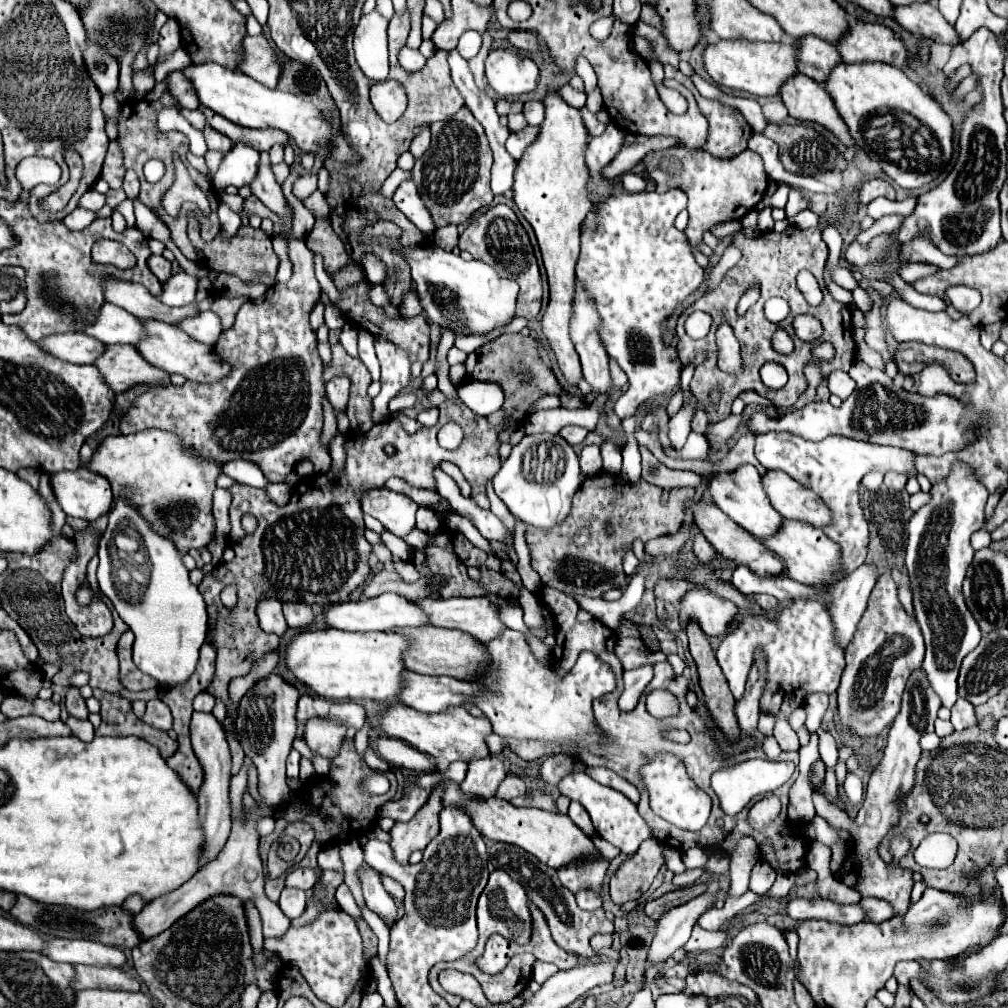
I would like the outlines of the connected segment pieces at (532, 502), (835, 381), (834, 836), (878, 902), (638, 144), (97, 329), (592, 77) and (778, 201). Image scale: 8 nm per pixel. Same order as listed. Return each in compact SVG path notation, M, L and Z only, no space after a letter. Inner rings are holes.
M541 433L541 435L525 435L513 449L511 449L511 455L501 463L501 469L495 473L493 477L493 489L497 493L497 497L507 505L507 509L513 513L515 519L523 521L525 525L533 525L533 527L539 527L539 529L551 529L555 525L559 525L561 521L565 521L567 513L571 511L571 499L575 495L575 491L579 489L581 481L579 481L579 475L581 475L581 469L579 469L579 457L575 453L575 449L563 441L559 435L549 435L549 433ZM539 441L555 441L563 447L563 453L565 453L565 473L551 485L537 485L537 483L531 483L523 477L521 473L521 461L523 461L523 455L525 451L539 443Z
M833 371L829 375L829 391L845 401L855 391L855 381L845 371Z
M815 817L813 821L813 827L815 827L815 833L817 833L817 841L827 845L827 847L833 847L833 843L837 843L839 840L839 835L835 829L831 829L827 823L823 823L821 817Z
M865 897L861 899L861 905L863 909L867 911L867 919L865 921L885 921L889 917L893 917L893 909L891 909L891 903L889 901L883 901L883 899L873 899L873 897Z
M627 135L623 149L619 155L603 169L603 175L609 179L619 177L621 173L629 173L647 153L675 147L677 141L671 141L671 137L647 137L647 135Z
M105 303L95 319L95 323L85 327L85 333L107 343L131 343L135 345L137 341L141 341L145 337L145 329L143 329L143 321L137 319L135 315L127 313L123 307Z
M583 57L577 59L575 73L583 79L583 83L585 83L585 93L591 93L591 91L597 87L597 75L595 75L595 71L593 71L593 67L589 65L587 59L583 59Z
M780 185L772 196L764 195L763 199L757 204L756 209L761 211L768 206L784 209L790 190L791 188L788 185Z

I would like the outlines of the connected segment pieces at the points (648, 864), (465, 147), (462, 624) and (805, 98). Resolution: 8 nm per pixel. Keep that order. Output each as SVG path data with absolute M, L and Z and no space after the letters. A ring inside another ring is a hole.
M657 839L643 841L637 853L631 855L631 859L627 859L609 881L613 903L623 905L625 901L641 897L651 887L663 863L663 843Z
M461 107L459 113L449 121L431 123L431 147L421 159L417 159L413 167L413 181L417 183L417 189L437 227L447 223L459 225L467 221L479 207L491 205L491 163L493 157L485 131L467 107Z
M459 597L459 599L425 599L419 601L435 627L461 629L475 635L479 641L491 641L503 629L499 623L499 607L487 597Z
M801 73L791 77L791 81L787 81L781 89L781 99L791 117L799 121L819 123L827 131L831 131L843 145L855 145L845 121L839 117L835 103L831 101L831 95L811 77Z

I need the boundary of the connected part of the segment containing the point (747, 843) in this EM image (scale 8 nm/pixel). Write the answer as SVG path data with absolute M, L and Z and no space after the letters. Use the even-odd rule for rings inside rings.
M743 837L735 849L735 853L731 853L731 889L729 895L743 895L749 887L749 875L753 865L759 859L759 849L755 845L753 837Z

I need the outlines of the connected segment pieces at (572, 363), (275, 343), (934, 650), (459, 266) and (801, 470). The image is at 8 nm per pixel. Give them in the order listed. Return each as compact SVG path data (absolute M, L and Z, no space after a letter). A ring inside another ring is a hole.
M549 91L543 97L545 121L541 123L539 137L527 153L517 161L515 183L513 183L513 203L519 207L521 215L531 223L549 277L551 301L543 315L543 333L555 351L557 363L569 383L581 379L579 355L569 337L571 319L571 297L575 283L575 263L579 259L579 227L591 207L587 201L587 181L589 167L585 163L585 151L589 141L589 131L583 125L579 109L571 107L561 99L557 91Z
M261 153L259 171L255 183L249 185L251 191L263 201L267 209L277 213L285 223L285 237L289 239L289 257L293 261L293 277L287 283L277 283L267 289L267 293L259 299L249 299L237 313L235 325L221 333L215 351L219 357L233 363L233 371L229 377L217 383L193 383L187 381L183 387L161 385L149 387L149 391L141 393L135 405L125 413L121 421L121 433L137 433L145 427L155 427L163 431L177 433L189 447L193 447L201 457L209 457L215 461L233 461L245 459L259 465L265 479L271 483L285 483L285 479L295 471L295 465L303 457L311 457L315 465L315 473L327 473L331 467L331 455L319 445L321 427L323 427L323 397L325 397L325 381L323 381L323 363L317 353L317 337L309 327L309 313L321 299L321 287L315 279L313 271L313 253L307 249L305 241L293 239L291 233L291 217L285 209L287 201L281 187L275 181L271 171L269 153Z
M957 461L951 467L951 473L931 485L931 499L927 505L923 505L919 511L913 513L909 525L907 525L907 555L905 555L905 565L909 571L911 579L911 589L913 589L913 605L915 605L915 617L917 623L923 631L925 639L925 659L923 659L923 669L927 671L927 677L931 681L931 687L935 693L941 697L943 707L951 709L957 701L957 675L963 657L973 651L979 641L981 641L981 631L979 625L975 623L973 615L969 613L963 593L961 593L961 583L965 579L965 571L969 563L973 561L973 547L971 547L971 535L979 531L985 525L985 503L987 503L987 489L981 485L981 481L975 477L975 471L967 463Z
M397 247L403 251L407 263L411 265L413 273L413 283L421 301L421 307L427 315L427 319L443 329L451 329L455 335L499 335L499 331L511 323L515 317L515 303L517 303L517 291L519 285L517 281L499 277L491 265L483 261L465 261L455 253L447 253L439 247L417 247L417 249L405 249Z
M771 431L756 435L755 456L765 469L777 469L789 473L795 481L813 489L833 511L833 521L823 529L827 537L841 545L843 551L843 569L847 573L855 571L867 555L869 531L863 511L859 507L859 481L865 473L897 471L897 473L917 473L915 453L895 447L883 447L867 441L855 441L847 437L827 437L819 443L805 441L789 432Z

